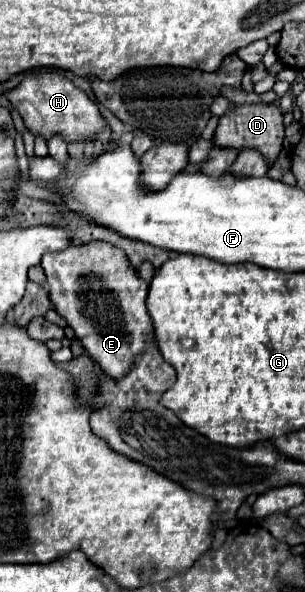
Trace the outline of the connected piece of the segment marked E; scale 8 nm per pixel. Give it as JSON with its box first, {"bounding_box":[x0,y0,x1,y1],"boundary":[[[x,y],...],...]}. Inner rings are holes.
{"bounding_box":[41,242,153,378],"boundary":[[[89,242],[49,252],[43,256],[41,266],[47,276],[49,298],[55,310],[67,318],[97,366],[111,378],[121,378],[145,344],[153,340],[153,326],[145,306],[147,284],[139,280],[127,256],[105,242]]]}

